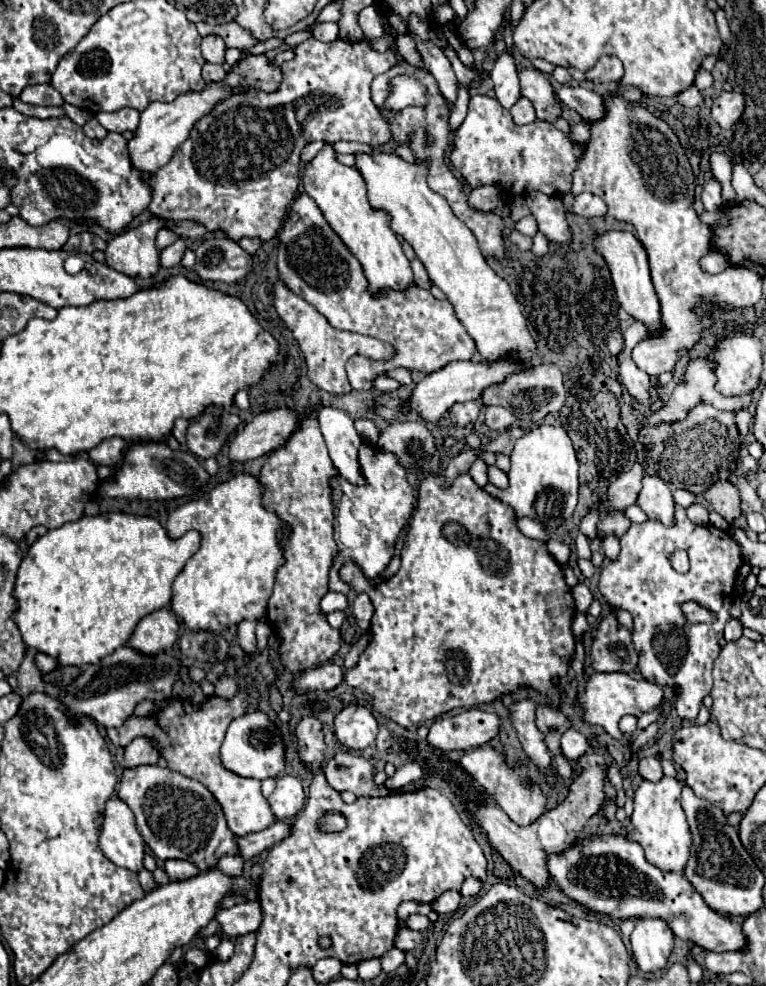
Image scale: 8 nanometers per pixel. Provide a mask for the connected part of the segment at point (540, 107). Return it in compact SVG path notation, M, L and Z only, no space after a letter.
M521 68L519 82L521 82L521 96L525 96L533 102L539 120L553 122L561 114L561 108L553 94L553 88L539 70Z

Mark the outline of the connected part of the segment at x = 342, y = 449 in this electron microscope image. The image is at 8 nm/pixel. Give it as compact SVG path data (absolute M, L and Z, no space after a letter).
M323 406L319 410L319 424L325 444L329 448L329 456L339 474L349 482L363 484L363 478L359 478L359 462L357 462L361 436L353 426L353 418L341 408Z

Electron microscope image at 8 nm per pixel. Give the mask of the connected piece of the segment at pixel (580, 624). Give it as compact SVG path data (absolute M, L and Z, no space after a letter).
M577 612L575 618L573 618L573 624L571 624L571 630L573 630L573 634L575 634L577 640L583 636L583 632L587 630L587 626L589 626L589 624L587 624L585 614L583 614L583 612Z

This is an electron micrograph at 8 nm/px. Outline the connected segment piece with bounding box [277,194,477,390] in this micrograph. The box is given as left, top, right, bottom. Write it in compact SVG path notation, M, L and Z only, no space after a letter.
M303 194L295 200L279 240L277 270L289 290L295 294L301 292L301 296L313 304L333 328L367 334L393 346L391 360L353 356L347 362L347 376L353 390L373 388L371 382L375 376L399 366L411 372L431 374L453 360L471 360L477 352L473 338L467 334L447 300L437 300L431 292L421 290L415 284L407 292L387 292L379 300L373 300L367 292L363 268L331 230L313 198Z

